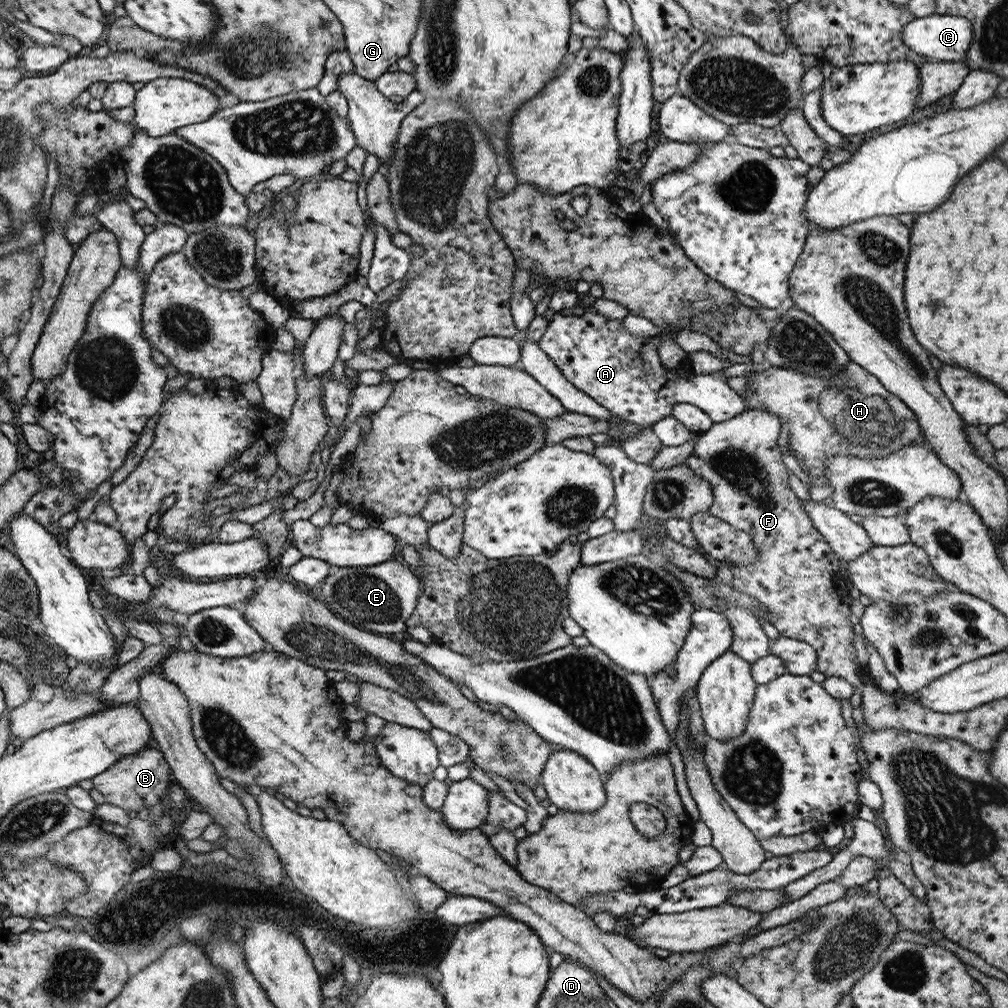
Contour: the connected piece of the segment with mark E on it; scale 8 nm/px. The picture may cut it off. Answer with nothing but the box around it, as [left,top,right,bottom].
[316,558,422,636]

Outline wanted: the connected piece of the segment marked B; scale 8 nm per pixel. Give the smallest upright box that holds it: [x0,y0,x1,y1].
[91,745,171,814]

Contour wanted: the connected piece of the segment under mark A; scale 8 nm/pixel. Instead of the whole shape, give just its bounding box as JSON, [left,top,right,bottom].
[537,306,746,426]

